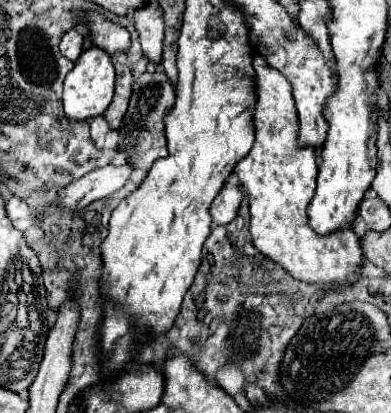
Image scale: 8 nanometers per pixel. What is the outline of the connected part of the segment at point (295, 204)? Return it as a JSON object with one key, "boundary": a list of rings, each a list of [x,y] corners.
{"boundary":[[[255,55],[253,65],[257,71],[255,145],[235,167],[235,175],[249,197],[249,229],[253,243],[263,255],[283,265],[297,281],[353,285],[365,263],[361,237],[357,237],[353,225],[345,225],[333,231],[333,235],[319,235],[309,227],[307,207],[317,187],[315,149],[311,145],[303,147],[297,141],[299,117],[291,95],[291,83],[269,67],[261,55]]]}

